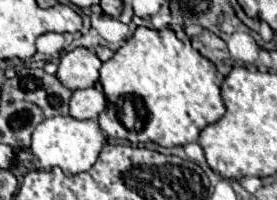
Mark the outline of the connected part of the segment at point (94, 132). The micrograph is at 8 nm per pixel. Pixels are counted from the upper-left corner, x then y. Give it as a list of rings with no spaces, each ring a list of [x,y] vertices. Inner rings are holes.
[[[55,116],[51,120],[43,120],[31,136],[29,152],[33,154],[33,164],[37,170],[51,170],[61,168],[65,176],[77,176],[87,172],[99,158],[103,144],[107,142],[105,132],[95,120],[75,120],[71,116]]]

